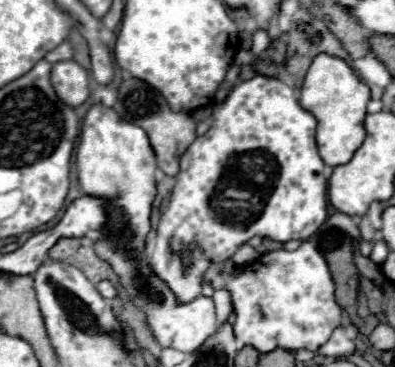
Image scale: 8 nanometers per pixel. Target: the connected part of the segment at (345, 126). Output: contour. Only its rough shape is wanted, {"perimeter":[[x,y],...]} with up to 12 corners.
{"perimeter":[[313,59],[299,103],[327,165],[365,141],[371,89],[343,59]]}

